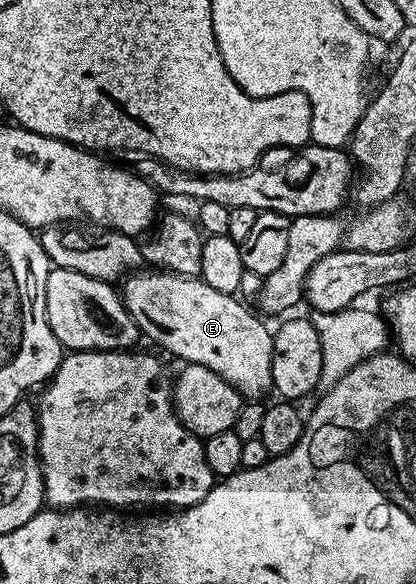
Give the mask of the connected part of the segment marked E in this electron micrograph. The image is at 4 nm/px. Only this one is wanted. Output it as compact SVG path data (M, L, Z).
M170 272L143 273L132 273L122 283L121 297L144 339L152 338L160 351L168 350L184 358L184 363L217 372L244 399L262 399L262 394L272 389L273 334L254 309L242 306L247 304L236 295L209 288L200 277L186 278L184 274Z

